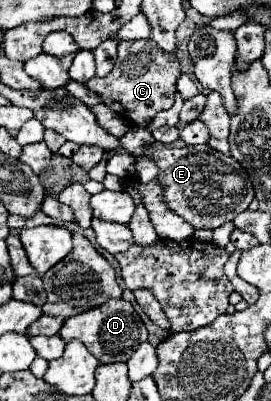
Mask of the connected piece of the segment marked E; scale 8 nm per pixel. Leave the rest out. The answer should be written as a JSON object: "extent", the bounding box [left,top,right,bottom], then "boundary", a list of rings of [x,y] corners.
{"extent":[143,141,253,229],"boundary":[[[153,141],[145,145],[143,157],[153,159],[159,167],[155,181],[163,187],[163,201],[167,207],[183,217],[193,229],[217,229],[223,223],[233,221],[253,201],[253,185],[243,167],[233,157],[221,155],[207,143],[179,149]]]}

